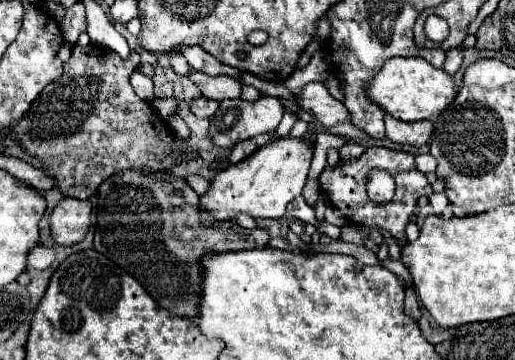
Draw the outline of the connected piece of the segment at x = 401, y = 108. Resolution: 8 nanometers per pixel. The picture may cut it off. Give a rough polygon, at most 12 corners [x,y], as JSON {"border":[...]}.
{"border":[[390,58],[366,96],[402,122],[432,120],[458,88],[422,58]]}

